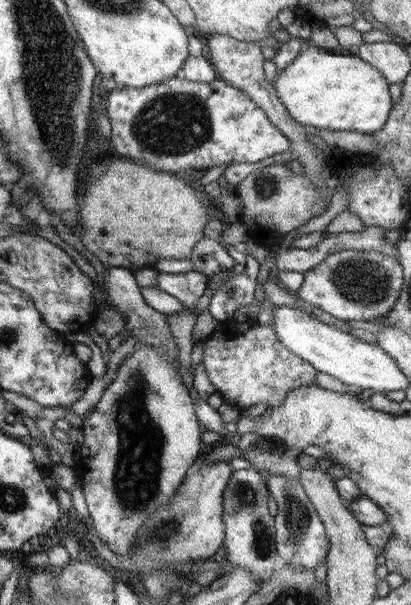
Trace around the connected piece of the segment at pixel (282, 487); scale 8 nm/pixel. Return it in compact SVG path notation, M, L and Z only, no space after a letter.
M267 470L260 472L266 477L268 490L272 492L278 507L274 529L277 553L287 564L300 565L315 571L318 564L327 562L330 549L330 538L323 519L319 517L318 511L298 478L288 480L285 476L270 474Z

